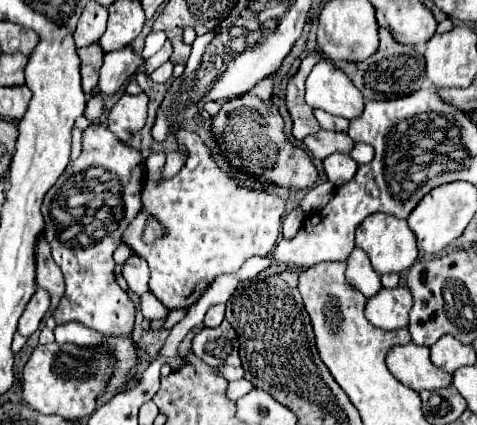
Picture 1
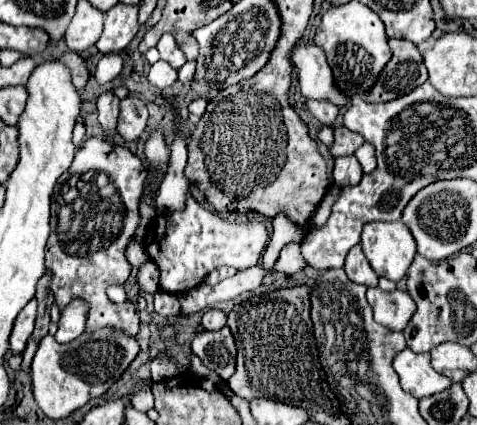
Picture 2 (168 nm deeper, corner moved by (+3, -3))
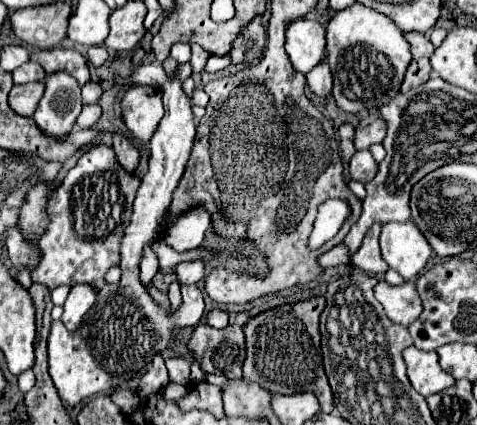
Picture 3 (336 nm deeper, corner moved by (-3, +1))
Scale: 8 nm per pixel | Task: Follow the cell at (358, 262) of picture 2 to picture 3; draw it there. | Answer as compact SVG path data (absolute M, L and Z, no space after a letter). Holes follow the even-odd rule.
M373 225L367 231L367 235L365 235L361 247L359 247L359 251L351 257L351 265L353 267L359 267L365 273L373 273L373 275L379 275L381 277L389 267L381 259L379 241L377 241L379 239L379 231L381 231L381 225Z

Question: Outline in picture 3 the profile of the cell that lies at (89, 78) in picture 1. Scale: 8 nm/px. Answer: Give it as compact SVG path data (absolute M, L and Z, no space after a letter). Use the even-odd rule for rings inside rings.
M55 47L55 49L45 49L45 51L31 51L29 59L39 63L47 73L67 71L79 81L79 85L85 85L89 81L89 63L75 49Z

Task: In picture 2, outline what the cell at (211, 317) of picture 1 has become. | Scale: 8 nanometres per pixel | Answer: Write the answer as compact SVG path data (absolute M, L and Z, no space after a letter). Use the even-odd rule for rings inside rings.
M209 309L209 311L203 313L201 325L203 325L203 329L207 329L207 331L217 331L217 329L225 327L225 313L219 311L219 309Z

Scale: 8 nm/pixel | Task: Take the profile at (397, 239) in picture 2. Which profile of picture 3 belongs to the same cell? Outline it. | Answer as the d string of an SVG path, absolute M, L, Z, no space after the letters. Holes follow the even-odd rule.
M413 221L385 223L381 229L379 243L383 261L391 269L401 273L405 281L415 279L425 269L433 253L431 245Z

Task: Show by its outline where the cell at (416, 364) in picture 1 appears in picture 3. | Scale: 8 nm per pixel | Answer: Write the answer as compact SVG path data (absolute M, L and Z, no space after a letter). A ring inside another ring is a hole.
M411 345L403 351L403 357L407 363L407 377L417 393L427 397L455 385L455 377L439 367L435 351L421 351Z

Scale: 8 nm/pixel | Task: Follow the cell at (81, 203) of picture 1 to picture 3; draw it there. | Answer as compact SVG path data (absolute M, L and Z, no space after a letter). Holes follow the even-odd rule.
M97 143L85 151L51 195L51 223L39 239L43 259L31 273L31 279L49 289L59 285L91 285L101 289L105 285L105 273L113 265L119 265L119 243L131 221L131 207L139 185L141 177L123 171L109 145Z

